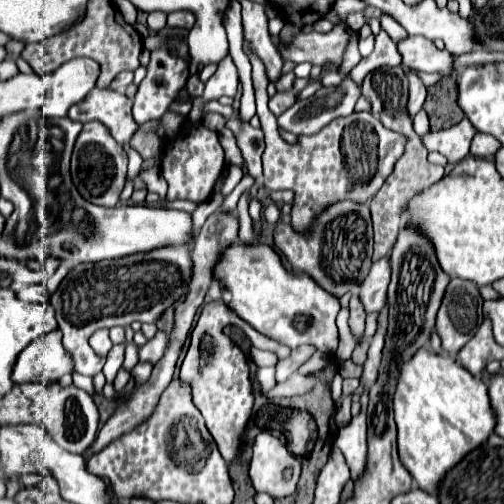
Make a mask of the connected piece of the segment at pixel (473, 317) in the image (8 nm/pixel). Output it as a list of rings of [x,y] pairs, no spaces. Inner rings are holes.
[[[451,279],[451,283],[445,289],[441,307],[437,311],[437,333],[441,337],[441,347],[449,355],[457,355],[459,349],[473,339],[475,331],[479,329],[483,321],[483,297],[473,281],[463,281],[463,279]]]

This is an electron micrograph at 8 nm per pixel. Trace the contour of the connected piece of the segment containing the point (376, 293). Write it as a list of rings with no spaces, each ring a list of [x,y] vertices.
[[[383,257],[373,263],[367,279],[361,283],[357,295],[363,303],[365,313],[375,313],[385,305],[387,299],[387,285],[391,277],[391,267],[389,267],[389,257]]]

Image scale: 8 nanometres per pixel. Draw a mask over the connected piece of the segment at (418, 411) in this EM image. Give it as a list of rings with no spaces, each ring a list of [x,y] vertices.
[[[425,347],[403,363],[393,395],[393,411],[399,431],[397,443],[401,463],[427,493],[431,493],[431,485],[435,485],[463,453],[487,441],[495,427],[487,385],[463,369],[455,357],[435,355]]]

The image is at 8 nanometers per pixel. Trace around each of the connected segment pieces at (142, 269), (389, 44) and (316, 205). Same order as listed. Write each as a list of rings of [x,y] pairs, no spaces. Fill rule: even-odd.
[[[187,245],[159,247],[159,249],[153,249],[147,253],[135,253],[131,257],[121,257],[115,261],[103,261],[103,263],[107,265],[105,269],[101,267],[101,263],[99,265],[77,265],[63,279],[63,283],[59,285],[59,291],[53,293],[53,297],[51,297],[57,325],[63,331],[63,345],[75,357],[75,369],[83,375],[89,375],[89,377],[99,373],[105,365],[103,361],[97,361],[97,355],[93,353],[93,349],[87,343],[89,335],[95,329],[113,327],[113,325],[129,325],[129,323],[137,321],[137,317],[141,317],[141,323],[155,323],[167,307],[171,307],[179,297],[183,297],[183,293],[187,289],[187,281],[191,279],[191,253],[189,253]]]
[[[381,31],[375,37],[373,53],[367,59],[361,59],[347,77],[351,77],[353,81],[361,83],[369,71],[373,71],[377,67],[383,67],[383,65],[401,65],[399,51],[395,49],[395,41],[391,41],[391,37],[385,31]]]
[[[245,45],[245,53],[253,65],[253,87],[257,99],[257,117],[261,119],[261,129],[265,133],[265,151],[263,151],[263,177],[265,187],[271,191],[291,189],[293,191],[293,207],[291,207],[291,227],[297,233],[305,233],[311,223],[337,201],[355,201],[369,203],[373,195],[381,189],[383,181],[391,173],[395,161],[403,155],[405,137],[399,133],[391,133],[375,119],[371,113],[351,113],[347,117],[337,117],[321,131],[313,135],[299,135],[295,145],[289,145],[277,133],[277,123],[273,113],[269,111],[267,86],[270,83],[263,63],[253,57]],[[373,167],[373,177],[371,177]]]

